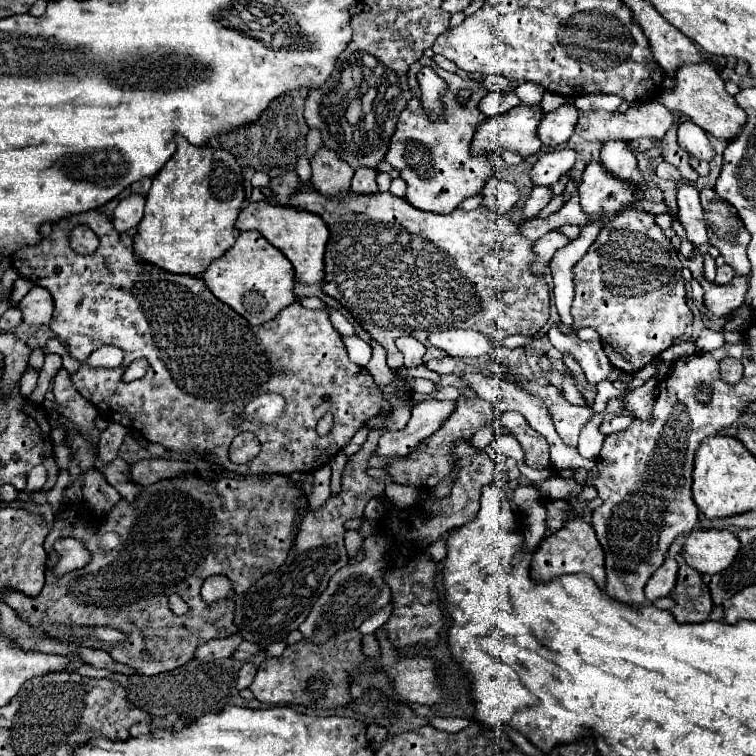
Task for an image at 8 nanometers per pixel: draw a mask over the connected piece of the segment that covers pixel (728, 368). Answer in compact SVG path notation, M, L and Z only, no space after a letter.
M727 357L721 360L719 365L719 373L721 373L721 379L729 385L735 385L739 383L743 378L743 364L731 357Z

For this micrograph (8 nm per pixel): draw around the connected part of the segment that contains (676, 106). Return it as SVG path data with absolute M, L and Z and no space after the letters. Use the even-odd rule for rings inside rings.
M709 61L681 65L681 69L677 69L675 73L675 81L677 85L675 89L671 89L669 95L657 97L665 107L687 115L695 125L715 135L717 139L733 139L739 133L739 127L747 121L747 115L735 103L735 99L725 91L725 81Z

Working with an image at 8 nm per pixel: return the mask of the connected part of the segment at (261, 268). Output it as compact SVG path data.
M259 231L239 233L235 245L227 249L223 257L211 261L211 267L203 273L203 281L219 301L233 307L251 325L261 325L263 321L273 319L281 309L295 301L293 265Z

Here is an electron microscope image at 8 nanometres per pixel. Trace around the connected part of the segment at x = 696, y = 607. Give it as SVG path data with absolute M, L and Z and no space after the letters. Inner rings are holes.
M677 553L679 573L677 573L677 585L671 591L671 599L675 601L675 607L669 611L673 613L677 623L703 623L709 619L713 601L707 585L701 579L701 573L691 569L683 553Z

